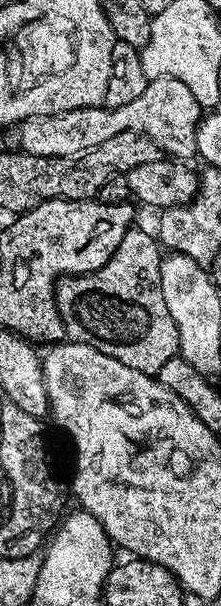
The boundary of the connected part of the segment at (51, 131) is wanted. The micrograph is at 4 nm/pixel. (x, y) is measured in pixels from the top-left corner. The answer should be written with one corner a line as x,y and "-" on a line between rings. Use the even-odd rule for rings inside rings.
155,78
150,80
147,91
143,91
139,99
127,103
127,107
72,109
66,113
52,113
50,117
30,117
21,122
16,133
20,152
44,157
75,157
82,151
99,148
111,135
123,131
142,132
159,146
162,154
173,159
189,159
197,152
196,133
202,117
203,108
187,83
175,78

